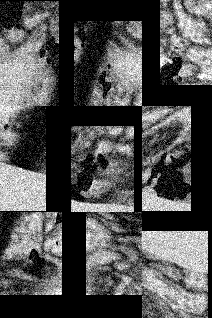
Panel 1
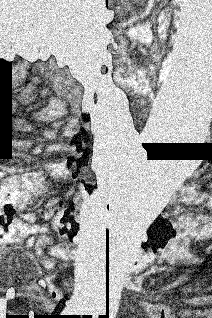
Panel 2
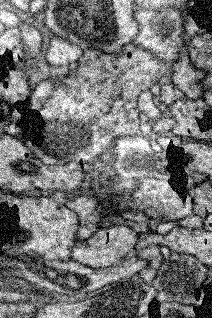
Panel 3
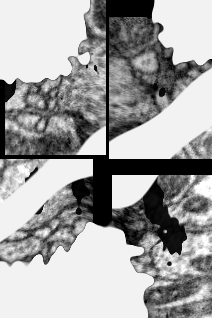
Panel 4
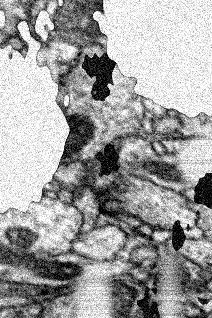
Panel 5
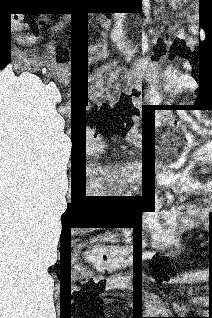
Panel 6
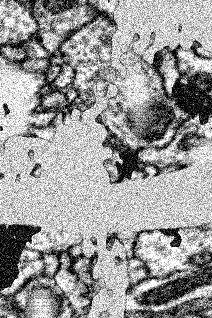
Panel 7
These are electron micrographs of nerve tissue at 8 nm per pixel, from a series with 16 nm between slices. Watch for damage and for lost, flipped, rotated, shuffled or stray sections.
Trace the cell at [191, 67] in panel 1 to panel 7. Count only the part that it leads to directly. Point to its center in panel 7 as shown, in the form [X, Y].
[53, 100]

